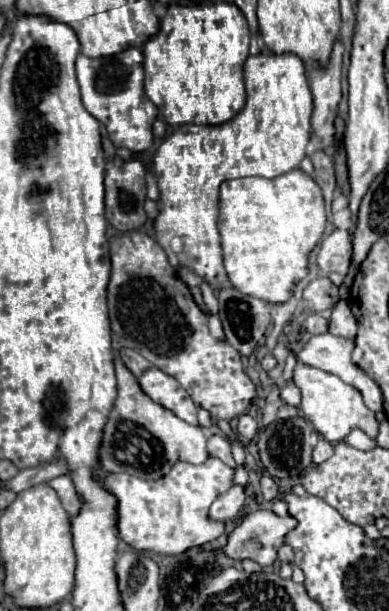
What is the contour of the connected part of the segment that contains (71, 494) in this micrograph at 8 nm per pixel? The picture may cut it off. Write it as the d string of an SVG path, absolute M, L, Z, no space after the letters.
M66 476L66 478L54 478L54 480L50 482L50 486L58 492L58 496L60 496L62 506L66 508L66 512L68 512L70 516L78 516L78 512L80 512L80 508L82 508L82 498L78 496L72 478L70 478L70 476Z

